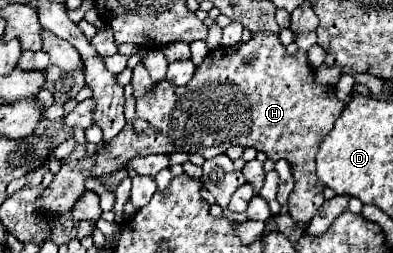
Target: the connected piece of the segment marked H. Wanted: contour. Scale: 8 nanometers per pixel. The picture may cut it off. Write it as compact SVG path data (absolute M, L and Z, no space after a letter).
M258 32L238 46L220 46L212 50L186 86L174 86L166 80L156 84L152 92L136 102L136 118L146 120L148 128L136 132L132 122L128 122L116 138L98 146L96 162L90 158L78 162L64 160L60 172L38 196L34 206L40 220L56 218L70 210L82 194L86 176L122 170L134 156L198 152L204 158L214 158L230 146L254 146L266 152L270 160L284 158L292 164L294 190L288 198L288 214L304 228L324 204L324 186L314 174L314 158L342 110L344 102L338 100L336 90L314 82L306 52L288 54L276 34Z

